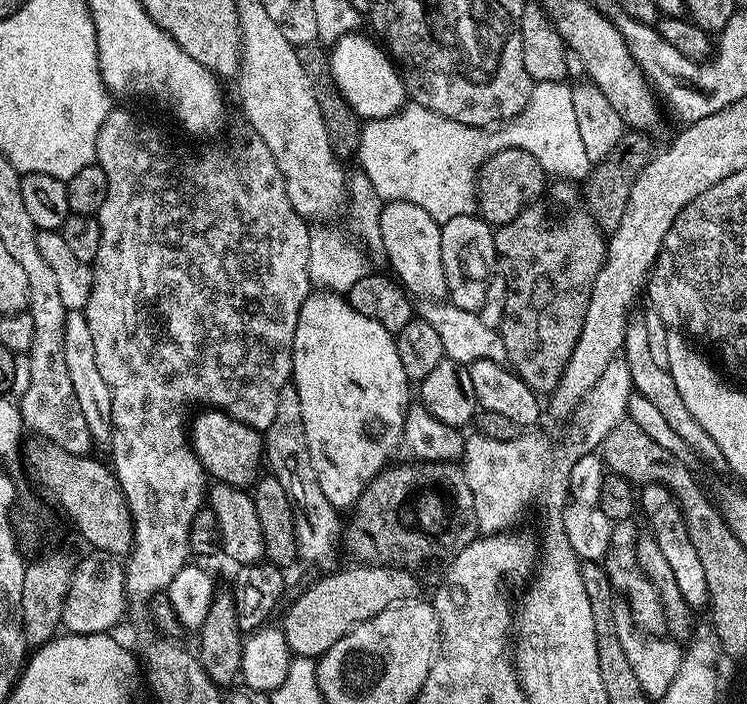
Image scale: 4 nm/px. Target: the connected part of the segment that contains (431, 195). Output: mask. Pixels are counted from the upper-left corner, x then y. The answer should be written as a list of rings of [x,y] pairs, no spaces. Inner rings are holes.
[[[564,82],[533,83],[530,102],[511,122],[496,127],[471,128],[462,122],[448,120],[437,112],[426,110],[426,106],[407,103],[392,116],[367,121],[360,132],[356,162],[359,169],[370,179],[374,190],[383,201],[413,202],[422,206],[430,218],[441,222],[450,218],[467,216],[477,211],[476,178],[480,168],[496,152],[504,148],[526,148],[538,158],[545,173],[553,177],[580,182],[593,171],[594,164],[586,158],[586,146],[578,138],[578,121],[574,119],[574,98],[571,87]]]

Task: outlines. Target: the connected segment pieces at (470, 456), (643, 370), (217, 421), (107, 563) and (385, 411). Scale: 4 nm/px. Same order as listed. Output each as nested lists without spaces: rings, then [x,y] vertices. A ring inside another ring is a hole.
[[[477,432],[470,434],[465,437],[462,467],[474,498],[476,527],[484,534],[515,529],[546,484],[548,469],[554,464],[552,442],[544,434],[521,434],[512,440],[486,438]]]
[[[642,318],[633,319],[626,326],[622,356],[629,364],[635,395],[646,398],[647,402],[650,402],[666,418],[667,425],[674,430],[674,433],[678,434],[687,446],[690,446],[704,464],[708,463],[716,472],[725,471],[728,468],[728,463],[722,450],[718,450],[718,442],[714,442],[714,438],[710,438],[710,434],[706,434],[706,430],[702,430],[702,426],[698,426],[694,414],[690,414],[690,410],[686,410],[686,402],[682,402],[682,394],[678,394],[678,386],[674,386],[671,371],[658,366],[657,360],[651,356],[649,340],[646,335],[646,322]]]
[[[200,410],[190,420],[190,443],[198,462],[213,481],[247,489],[262,468],[264,437],[257,429],[219,410]]]
[[[95,550],[87,553],[89,556],[84,561],[80,560],[72,569],[72,577],[69,582],[69,590],[65,596],[65,604],[62,606],[60,623],[63,631],[78,636],[99,636],[113,631],[112,627],[126,616],[128,592],[124,588],[125,565],[117,557],[108,552],[97,552]]]
[[[327,290],[309,291],[294,330],[290,382],[298,390],[298,402],[302,402],[306,446],[310,450],[310,462],[314,462],[314,474],[318,474],[318,486],[322,486],[322,494],[326,494],[336,509],[351,509],[359,501],[362,490],[397,455],[404,417],[410,407],[410,381],[406,370],[402,370],[402,358],[398,358],[395,335],[374,322],[374,318],[358,314],[343,295]]]

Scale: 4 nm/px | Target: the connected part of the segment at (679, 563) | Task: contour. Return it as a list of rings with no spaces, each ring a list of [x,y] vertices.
[[[645,484],[638,492],[638,508],[648,519],[647,531],[654,542],[658,542],[658,550],[662,550],[670,571],[674,574],[674,582],[678,585],[678,591],[682,598],[686,598],[689,609],[696,610],[709,603],[708,587],[706,586],[706,573],[702,562],[698,559],[698,553],[694,551],[694,545],[690,543],[690,534],[686,530],[686,522],[682,518],[682,512],[672,497],[672,491],[662,487],[661,484]]]

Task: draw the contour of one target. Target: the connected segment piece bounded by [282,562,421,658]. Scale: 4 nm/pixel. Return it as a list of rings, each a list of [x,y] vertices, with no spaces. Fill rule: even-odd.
[[[360,562],[355,566],[357,568],[344,568],[314,581],[285,610],[282,631],[293,656],[318,658],[330,650],[338,638],[345,636],[352,625],[374,618],[374,614],[382,614],[382,610],[391,604],[403,604],[421,595],[420,584],[415,580],[417,577],[409,569],[371,562]]]

